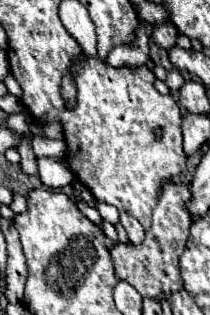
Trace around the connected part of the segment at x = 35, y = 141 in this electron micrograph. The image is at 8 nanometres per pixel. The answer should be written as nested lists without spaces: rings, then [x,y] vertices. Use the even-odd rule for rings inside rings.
[[[35,135],[29,139],[33,151],[37,157],[55,157],[63,159],[65,157],[65,141],[63,139],[47,139],[43,135]]]

